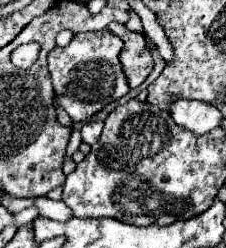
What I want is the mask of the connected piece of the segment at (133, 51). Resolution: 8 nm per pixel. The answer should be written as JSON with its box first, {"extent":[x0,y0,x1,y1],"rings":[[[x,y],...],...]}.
{"extent":[107,22,153,88],"rings":[[[117,22],[109,24],[107,28],[113,34],[121,36],[121,40],[125,42],[125,46],[121,50],[121,64],[123,64],[125,76],[129,78],[129,86],[139,88],[153,70],[153,56],[151,56],[151,50],[147,48],[145,38],[137,32],[127,30],[125,26],[121,26]]]}

